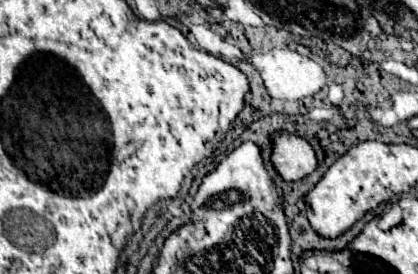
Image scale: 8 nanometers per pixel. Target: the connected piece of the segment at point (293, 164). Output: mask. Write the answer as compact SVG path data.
M274 130L270 134L270 164L284 182L298 182L316 170L318 160L306 138L288 130Z

